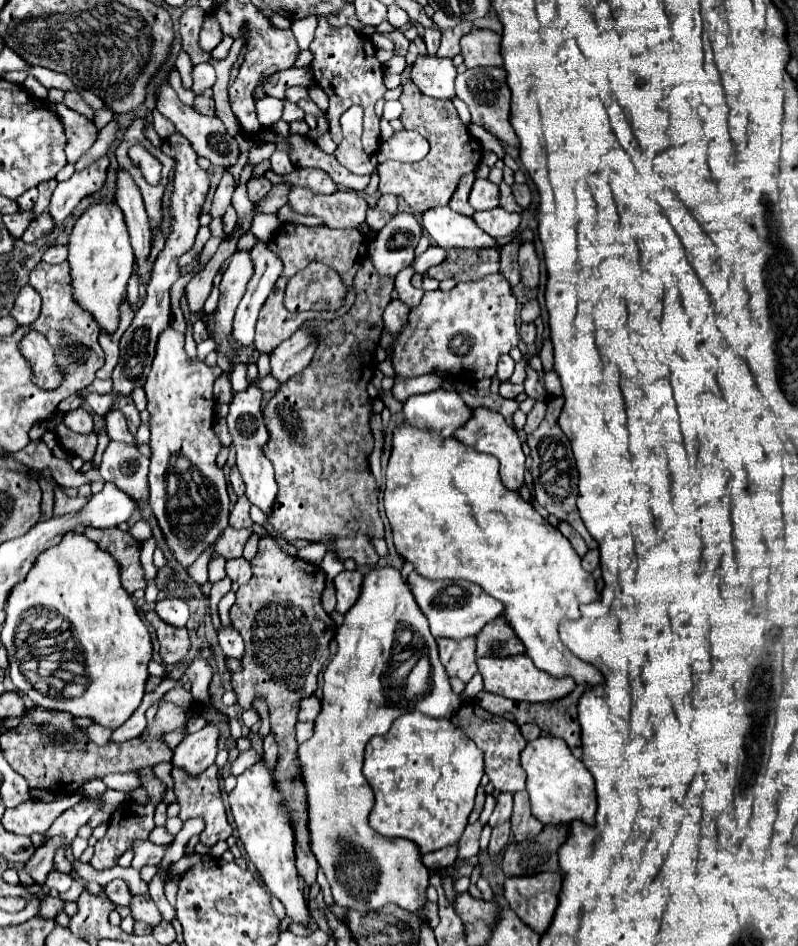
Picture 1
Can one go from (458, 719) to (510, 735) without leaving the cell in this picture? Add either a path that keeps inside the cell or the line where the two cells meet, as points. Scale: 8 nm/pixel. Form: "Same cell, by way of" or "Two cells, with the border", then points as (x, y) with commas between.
Same cell, by way of (462, 725), (469, 729)

